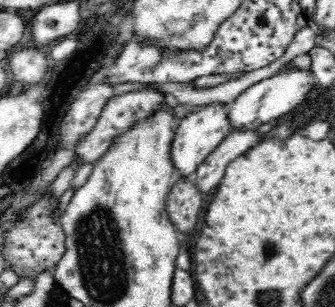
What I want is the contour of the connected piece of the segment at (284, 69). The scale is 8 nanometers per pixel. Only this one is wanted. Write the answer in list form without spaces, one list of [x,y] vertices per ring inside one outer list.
[[[290,62],[286,63],[273,75],[244,89],[236,101],[230,105],[229,119],[233,131],[234,129],[241,129],[241,131],[242,129],[256,129],[263,123],[277,120],[290,113],[307,99],[308,93],[316,86],[318,86],[317,79],[311,69],[302,69]]]

